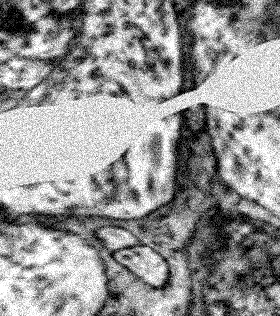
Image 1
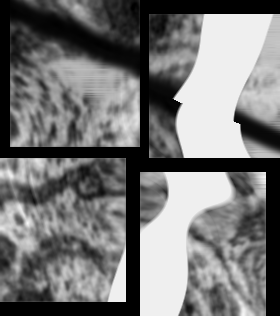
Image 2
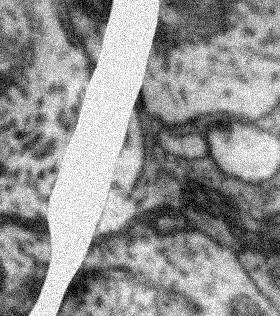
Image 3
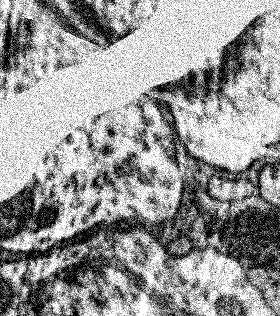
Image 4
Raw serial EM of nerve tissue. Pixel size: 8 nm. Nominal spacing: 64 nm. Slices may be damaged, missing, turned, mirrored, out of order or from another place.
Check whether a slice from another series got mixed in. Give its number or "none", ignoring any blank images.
none

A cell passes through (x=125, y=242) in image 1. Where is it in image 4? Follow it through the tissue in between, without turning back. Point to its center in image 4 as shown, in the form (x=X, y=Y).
(x=221, y=188)

